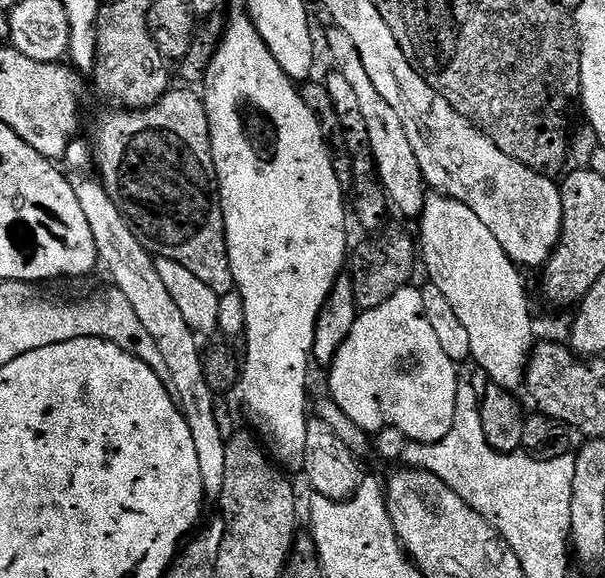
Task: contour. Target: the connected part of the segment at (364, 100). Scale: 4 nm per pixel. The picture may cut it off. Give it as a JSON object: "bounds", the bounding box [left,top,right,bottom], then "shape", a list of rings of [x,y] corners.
{"bounds":[325,27,427,218],"shape":[[[333,27],[330,30],[325,41],[329,44],[329,53],[333,56],[335,69],[346,76],[359,99],[360,110],[367,122],[368,138],[373,152],[373,162],[376,165],[377,178],[394,210],[397,208],[405,217],[420,218],[425,206],[427,186],[423,171],[419,167],[419,159],[415,159],[411,139],[407,139],[407,130],[403,128],[399,114],[391,109],[391,103],[387,103],[387,99],[379,95],[375,83],[371,83],[371,75],[367,75],[367,67],[363,67],[363,59],[359,57],[355,39],[351,39],[351,35],[347,35],[347,31],[342,29]]]}

